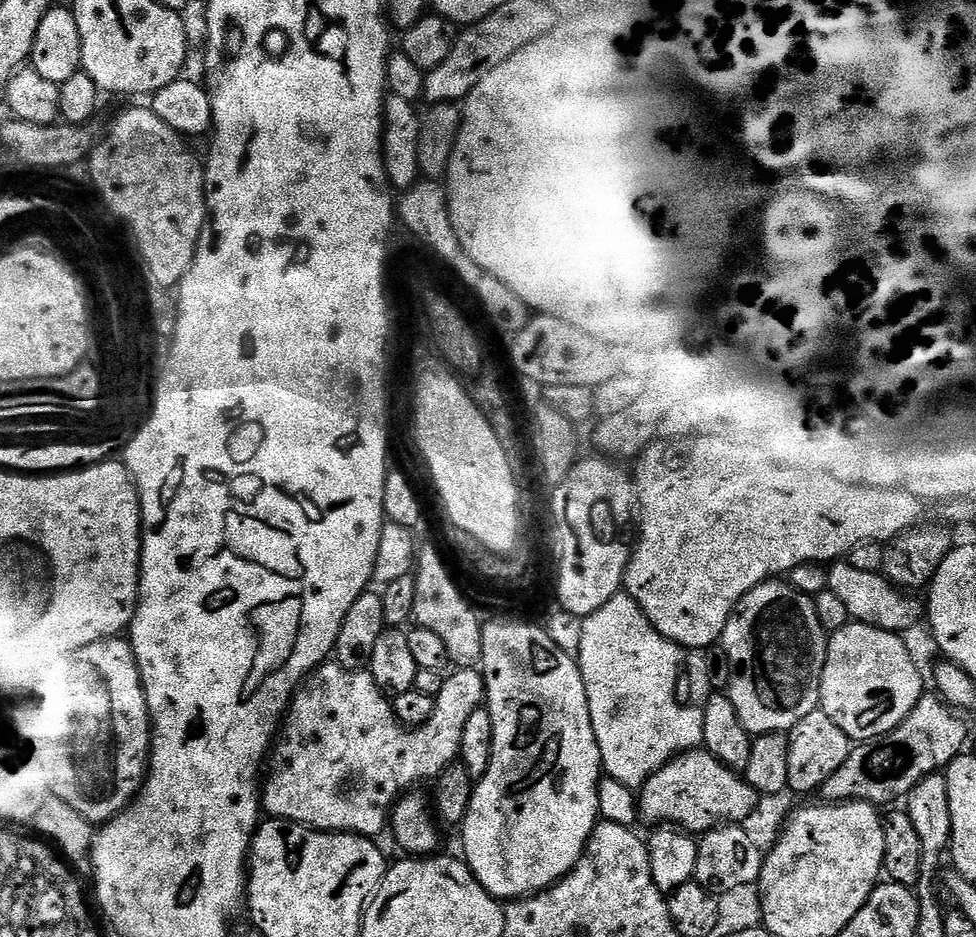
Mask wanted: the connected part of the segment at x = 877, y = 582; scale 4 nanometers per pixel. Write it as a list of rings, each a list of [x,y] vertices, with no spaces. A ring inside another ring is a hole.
[[[836,562],[827,569],[828,588],[838,594],[853,621],[869,624],[887,632],[903,634],[908,628],[919,625],[922,620],[922,604],[911,600],[895,587],[887,576],[877,572],[856,570],[849,562]]]

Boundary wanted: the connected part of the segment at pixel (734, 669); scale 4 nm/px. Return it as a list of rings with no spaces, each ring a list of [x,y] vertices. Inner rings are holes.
[[[780,578],[766,580],[759,584],[756,588],[751,588],[736,604],[736,611],[732,613],[732,617],[726,622],[724,627],[724,635],[722,637],[722,645],[724,644],[724,656],[728,674],[728,687],[726,695],[730,698],[730,702],[734,702],[734,710],[738,710],[738,718],[742,722],[742,726],[746,726],[746,730],[753,737],[765,736],[771,732],[791,732],[794,726],[798,726],[798,722],[802,722],[802,718],[806,718],[806,714],[817,711],[820,706],[820,679],[824,673],[824,663],[826,662],[826,654],[828,653],[828,636],[823,626],[818,622],[818,614],[816,606],[811,596],[803,596],[803,594],[792,587],[791,583],[785,582]]]

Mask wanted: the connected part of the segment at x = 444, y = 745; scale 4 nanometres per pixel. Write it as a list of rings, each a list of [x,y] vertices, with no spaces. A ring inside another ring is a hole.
[[[335,662],[321,664],[293,695],[282,735],[271,749],[266,779],[262,784],[263,811],[269,817],[303,824],[318,832],[350,832],[354,836],[379,837],[379,832],[389,827],[390,817],[402,794],[415,789],[412,787],[423,780],[435,781],[440,773],[457,763],[462,730],[466,730],[470,718],[485,703],[484,678],[476,668],[461,668],[453,673],[434,697],[436,709],[431,718],[425,724],[411,728],[401,724],[393,701],[380,691],[371,671],[349,672]]]

